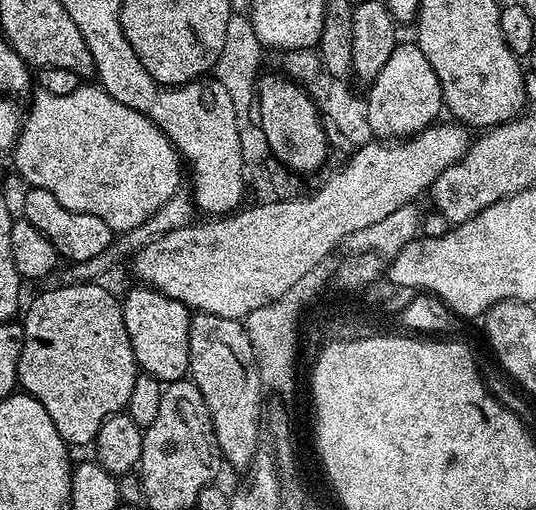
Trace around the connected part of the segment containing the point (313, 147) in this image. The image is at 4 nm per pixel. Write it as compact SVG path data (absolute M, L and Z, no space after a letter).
M263 76L258 81L257 123L264 131L271 155L284 166L300 174L315 172L326 162L327 154L329 155L321 113L308 95L306 87L290 78L279 76Z

